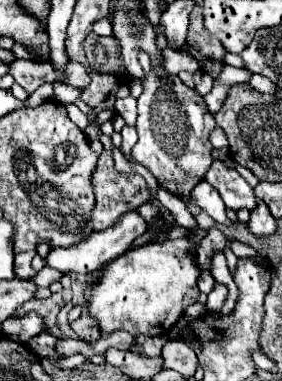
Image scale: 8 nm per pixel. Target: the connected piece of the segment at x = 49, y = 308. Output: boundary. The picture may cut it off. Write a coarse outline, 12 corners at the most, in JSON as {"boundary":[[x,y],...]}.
{"boundary":[[71,289],[53,293],[49,299],[25,303],[17,317],[37,311],[45,329],[61,337],[55,317],[71,301]]}

